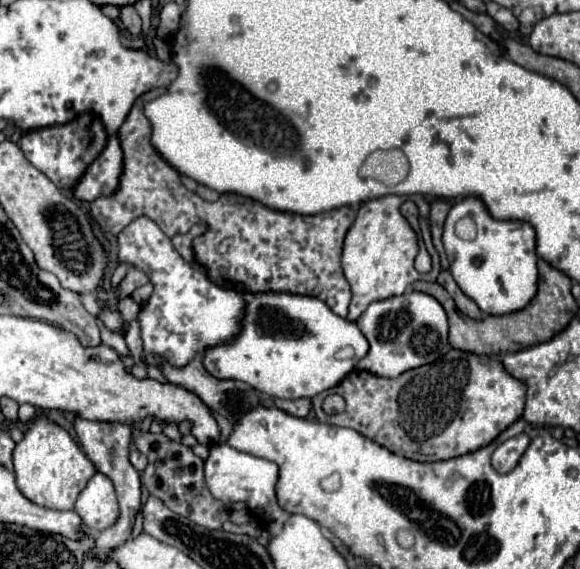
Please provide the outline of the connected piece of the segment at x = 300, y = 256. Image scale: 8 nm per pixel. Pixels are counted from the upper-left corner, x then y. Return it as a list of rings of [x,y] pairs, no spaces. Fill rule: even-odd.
[[[161,88],[149,90],[137,98],[117,132],[125,156],[123,176],[113,196],[101,196],[91,202],[91,214],[97,224],[105,232],[119,234],[135,218],[149,216],[167,236],[187,234],[195,224],[207,224],[207,232],[193,238],[193,252],[195,260],[207,268],[207,276],[217,286],[235,292],[281,290],[315,296],[345,318],[351,302],[351,288],[339,260],[343,238],[355,220],[355,208],[341,206],[329,212],[301,216],[267,208],[245,196],[221,196],[215,202],[195,196],[181,184],[179,172],[165,162],[151,144],[151,124],[143,106],[157,96],[161,96]]]

